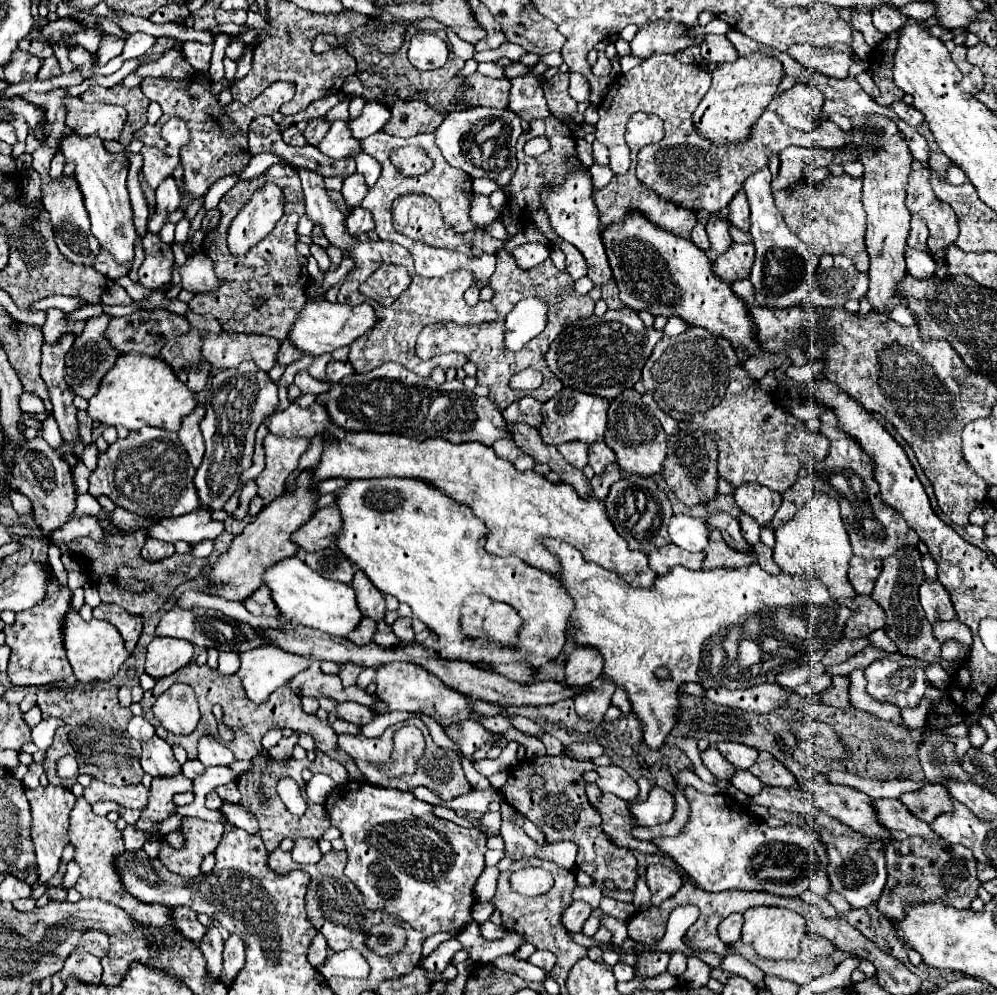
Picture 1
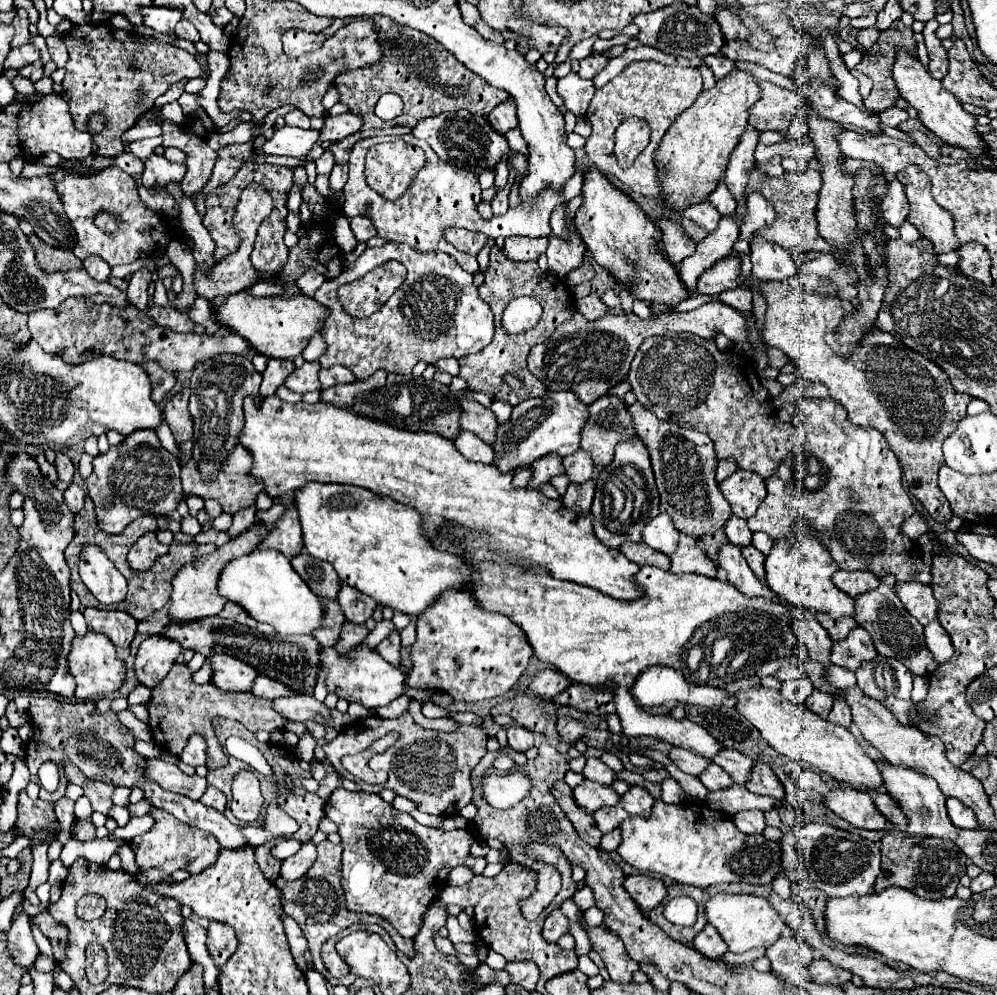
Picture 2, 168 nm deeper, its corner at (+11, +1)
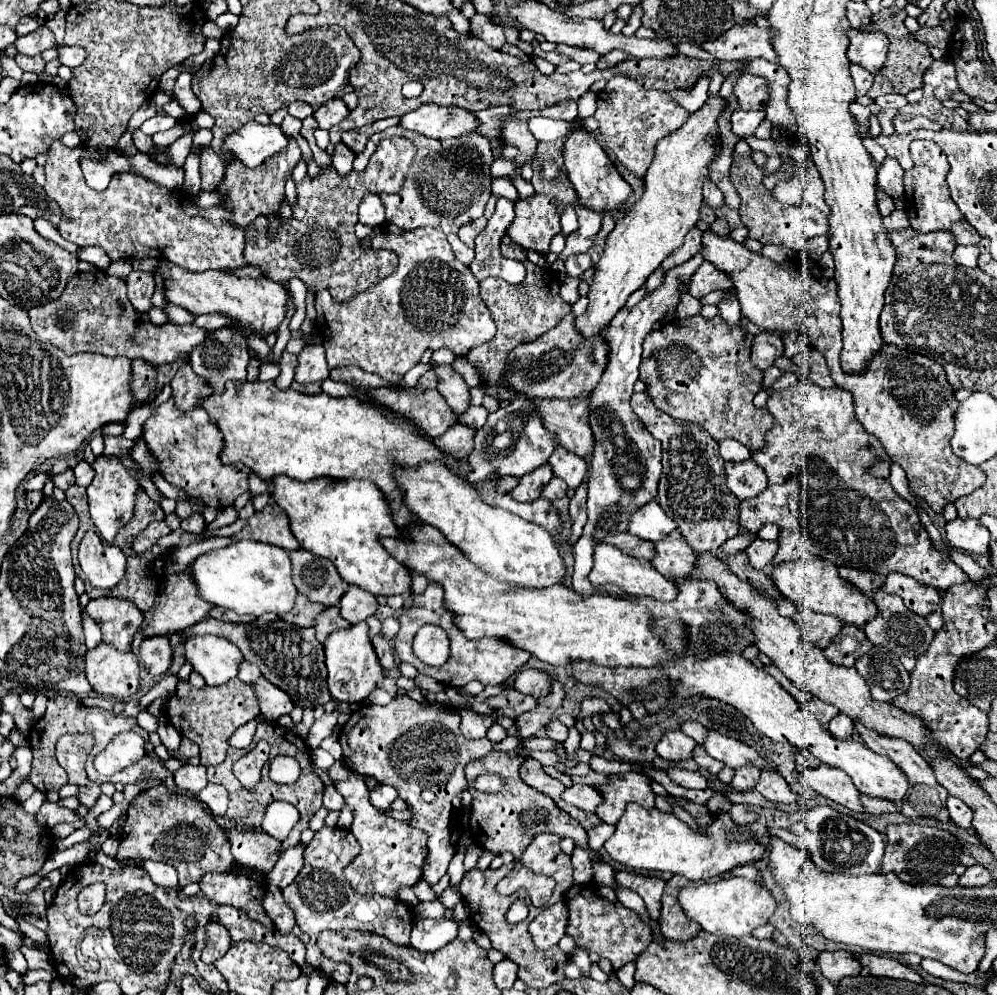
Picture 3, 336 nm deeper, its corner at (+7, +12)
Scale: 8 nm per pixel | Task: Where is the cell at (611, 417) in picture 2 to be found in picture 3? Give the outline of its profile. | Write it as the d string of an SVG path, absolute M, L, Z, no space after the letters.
M588 396L586 398L536 398L538 414L544 426L556 434L558 446L588 460L592 456L592 428L588 428Z

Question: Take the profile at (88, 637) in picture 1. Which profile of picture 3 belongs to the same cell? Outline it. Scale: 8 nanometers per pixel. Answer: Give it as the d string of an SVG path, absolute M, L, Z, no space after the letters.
M100 642L86 652L86 678L94 692L106 698L126 700L138 690L138 660L134 654L124 654L110 644Z

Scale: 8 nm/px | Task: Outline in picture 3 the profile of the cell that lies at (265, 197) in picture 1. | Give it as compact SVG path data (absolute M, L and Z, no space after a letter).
M394 136L394 138L384 138L380 140L376 152L368 162L368 168L364 172L350 172L348 176L338 176L336 170L324 170L320 172L314 180L306 178L306 188L298 188L298 204L294 206L294 218L290 224L282 222L280 230L274 240L266 238L266 226L268 220L264 216L258 216L248 228L246 228L246 248L244 248L244 258L248 266L260 268L264 278L270 278L274 282L288 282L290 278L300 278L306 282L306 286L314 286L316 290L328 288L336 304L344 304L352 298L356 298L360 292L366 292L376 280L382 280L384 276L390 276L398 268L398 256L388 250L362 250L358 238L354 236L354 226L358 222L358 204L362 198L374 190L386 190L388 194L400 192L406 180L406 172L410 164L414 162L416 156L416 146L412 140Z

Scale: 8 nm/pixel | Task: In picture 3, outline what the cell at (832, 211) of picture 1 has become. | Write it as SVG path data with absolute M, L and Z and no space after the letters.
M734 154L734 162L730 168L730 180L734 188L738 190L742 204L740 204L740 218L744 226L748 228L748 236L760 240L762 244L776 244L792 248L794 252L804 251L808 238L822 236L828 232L828 218L808 202L802 202L798 206L782 204L774 198L774 194L764 186L764 168L758 166L750 156L738 156Z

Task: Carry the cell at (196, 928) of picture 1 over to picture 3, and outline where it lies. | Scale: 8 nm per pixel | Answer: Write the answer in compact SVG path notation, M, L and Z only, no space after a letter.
M218 922L206 924L206 946L202 950L202 962L212 964L216 958L220 958L230 948L230 938L224 926Z

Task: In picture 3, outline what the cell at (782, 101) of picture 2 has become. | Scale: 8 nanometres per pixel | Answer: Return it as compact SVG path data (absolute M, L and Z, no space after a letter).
M742 74L734 86L734 94L744 110L764 110L768 106L770 82L762 76Z

